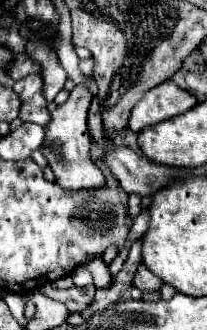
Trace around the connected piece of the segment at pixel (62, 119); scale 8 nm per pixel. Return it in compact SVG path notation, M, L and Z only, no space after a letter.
M73 88L71 96L65 104L57 106L51 112L51 120L45 126L45 140L41 146L41 154L45 156L47 164L55 172L55 182L67 190L97 190L105 186L105 176L99 166L91 158L91 136L87 130L87 110L91 104L91 94L87 88Z

